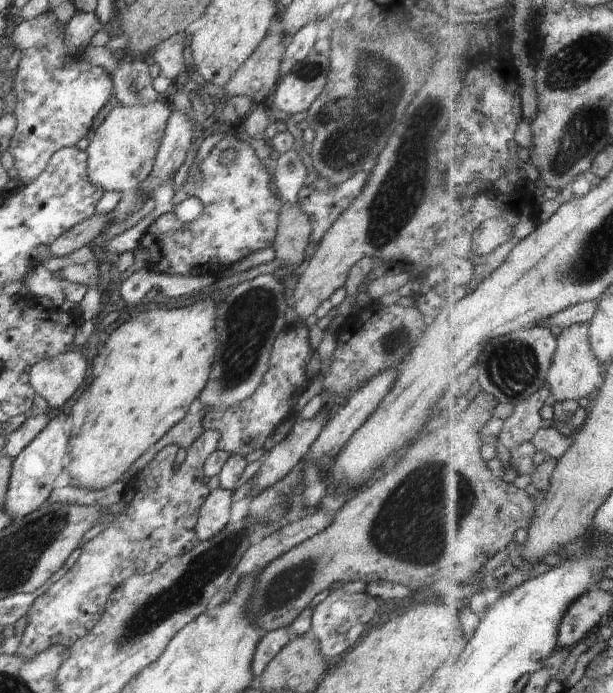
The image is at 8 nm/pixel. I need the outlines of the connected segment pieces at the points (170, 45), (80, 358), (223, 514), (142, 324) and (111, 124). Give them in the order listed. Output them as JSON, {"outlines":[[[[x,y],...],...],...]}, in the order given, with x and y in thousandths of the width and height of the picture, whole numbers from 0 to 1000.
{"outlines":[[[[297,48],[285,49],[271,58],[266,58],[251,72],[251,89],[261,95],[261,108],[271,110],[284,118],[294,104],[300,104],[300,63],[303,51]]],[[[119,502],[55,525],[46,540],[44,560],[69,571],[82,593],[98,593],[137,551],[142,534],[140,517]]],[[[359,703],[341,710],[333,727],[326,732],[325,747],[318,762],[325,782],[336,782],[346,773],[362,768],[375,753],[377,707]]],[[[343,430],[334,433],[323,433],[313,440],[302,443],[271,446],[248,444],[250,447],[228,446],[215,453],[215,459],[209,462],[196,462],[196,465],[178,479],[178,483],[170,488],[173,494],[163,496],[158,512],[152,517],[150,535],[147,545],[140,548],[140,557],[134,563],[134,571],[127,574],[126,580],[117,586],[117,626],[113,632],[113,652],[108,664],[108,674],[121,701],[134,703],[145,709],[160,709],[183,701],[186,696],[192,696],[202,681],[245,646],[251,644],[264,629],[282,615],[287,615],[303,600],[305,590],[320,579],[326,566],[333,563],[339,544],[343,543],[343,532],[349,525],[349,515],[352,514],[352,476],[349,476],[349,460],[352,456],[352,437]]],[[[258,144],[241,150],[189,153],[170,170],[166,180],[145,195],[142,257],[147,266],[189,277],[220,274],[238,257],[251,240],[251,231],[269,193],[271,177],[282,154],[276,147]]]]}

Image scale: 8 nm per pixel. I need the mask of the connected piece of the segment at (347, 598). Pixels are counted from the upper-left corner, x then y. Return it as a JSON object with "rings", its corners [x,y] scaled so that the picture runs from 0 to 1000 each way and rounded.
{"rings":[[[558,848],[540,854],[511,877],[506,918],[522,929],[522,938],[537,954],[545,954],[568,935],[574,935],[605,905],[610,886],[617,883],[622,867],[600,856],[571,856]]]}

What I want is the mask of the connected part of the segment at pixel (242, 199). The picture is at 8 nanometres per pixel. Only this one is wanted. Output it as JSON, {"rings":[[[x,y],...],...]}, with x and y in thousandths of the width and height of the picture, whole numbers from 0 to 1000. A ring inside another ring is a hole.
{"rings":[[[385,195],[369,196],[343,216],[325,242],[330,255],[326,263],[316,263],[307,255],[297,271],[290,271],[284,278],[279,294],[285,299],[307,286],[323,286],[331,297],[326,315],[310,323],[297,323],[279,302],[251,317],[225,348],[225,352],[241,364],[241,387],[258,395],[333,397],[347,398],[352,403],[365,387],[375,387],[375,381],[401,372],[414,361],[444,356],[450,346],[454,309],[462,290],[454,284],[445,253],[439,250],[431,234],[418,225],[408,208]],[[365,219],[382,219],[382,231],[372,240],[359,237],[359,228]]]}

